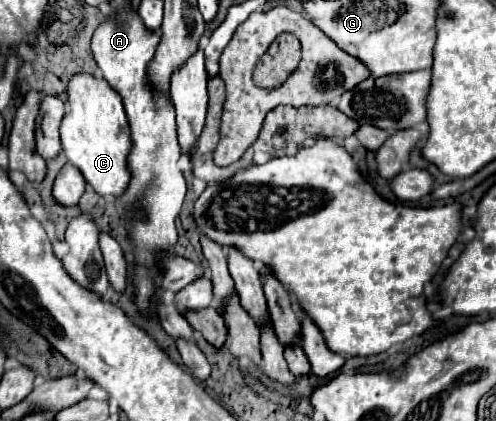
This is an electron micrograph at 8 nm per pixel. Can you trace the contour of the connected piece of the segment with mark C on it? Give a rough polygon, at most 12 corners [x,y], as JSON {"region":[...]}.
{"region":[[78,74],[62,148],[100,196],[130,184],[120,94]]}

